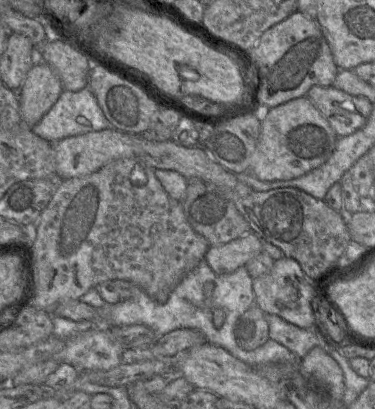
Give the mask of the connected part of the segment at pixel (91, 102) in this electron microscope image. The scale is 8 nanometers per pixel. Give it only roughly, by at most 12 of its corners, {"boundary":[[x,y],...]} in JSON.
{"boundary":[[89,86],[31,127],[51,143],[111,125]]}

